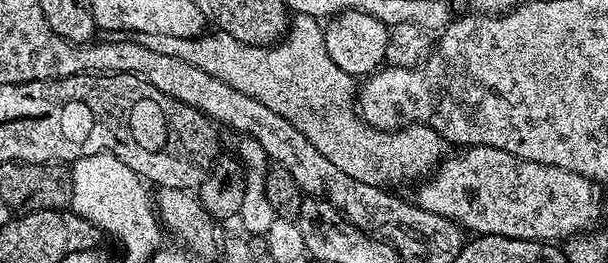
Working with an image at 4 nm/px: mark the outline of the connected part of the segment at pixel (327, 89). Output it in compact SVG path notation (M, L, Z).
M295 17L286 37L267 47L244 46L236 36L228 36L219 29L203 32L197 38L160 36L160 32L98 30L96 38L106 43L134 41L151 52L176 56L176 60L184 60L184 64L216 76L216 80L224 80L224 84L260 100L260 104L287 118L340 172L352 176L352 180L364 180L364 184L382 186L390 184L386 182L393 178L398 182L405 178L425 179L443 161L448 150L446 139L432 128L417 124L407 124L400 132L391 133L390 146L386 146L387 135L362 121L356 109L355 75L344 72L328 56L326 31L316 18Z

